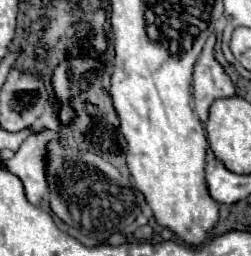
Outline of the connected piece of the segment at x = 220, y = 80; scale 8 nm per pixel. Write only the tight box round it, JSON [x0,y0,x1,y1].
[192,35,234,123]

